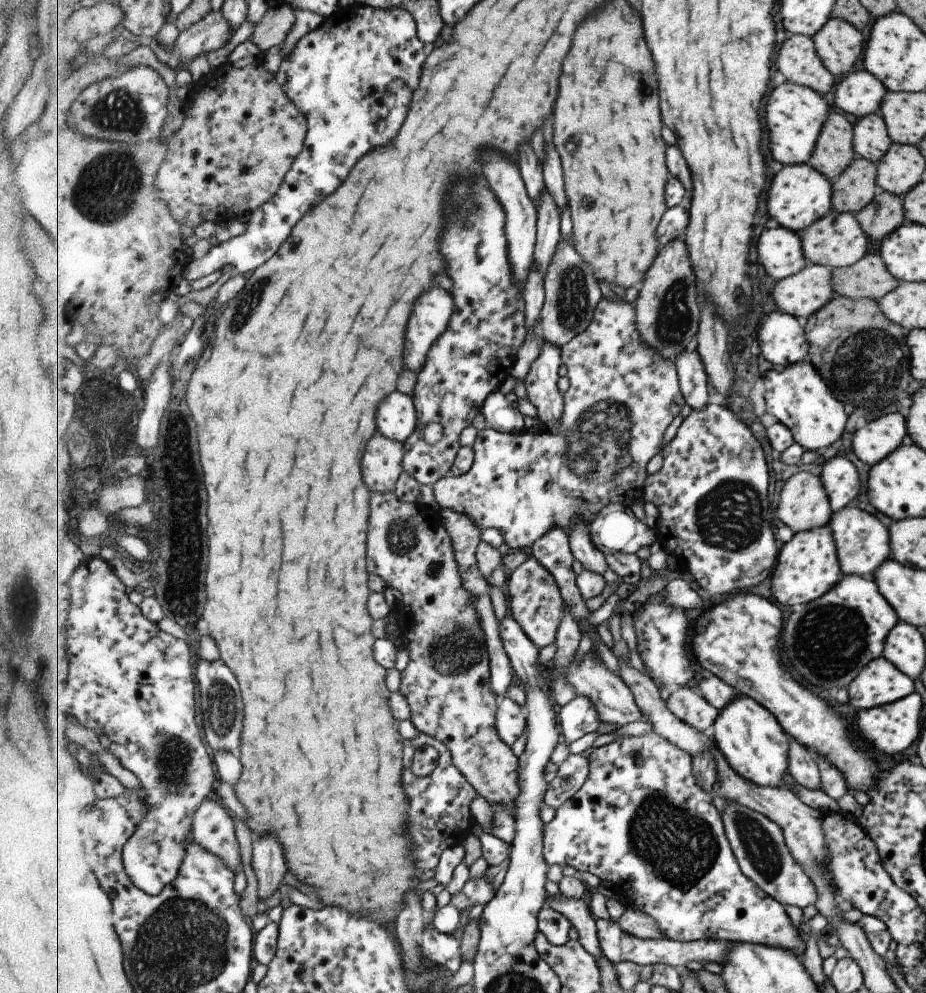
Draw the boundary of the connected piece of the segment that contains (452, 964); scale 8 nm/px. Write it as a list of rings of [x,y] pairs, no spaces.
[[[428,926],[421,938],[420,948],[425,958],[440,967],[447,967],[453,973],[459,970],[462,960],[461,941],[459,942],[451,933],[444,933],[434,926]]]

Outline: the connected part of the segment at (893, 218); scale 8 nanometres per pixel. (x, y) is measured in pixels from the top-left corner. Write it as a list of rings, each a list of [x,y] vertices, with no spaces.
[[[881,190],[855,217],[871,240],[881,240],[905,222],[901,198]]]

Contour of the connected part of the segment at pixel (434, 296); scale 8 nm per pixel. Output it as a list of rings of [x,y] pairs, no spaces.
[[[435,286],[423,294],[421,304],[415,302],[415,318],[407,330],[407,368],[416,373],[426,364],[434,342],[441,338],[450,325],[457,306],[450,291]]]

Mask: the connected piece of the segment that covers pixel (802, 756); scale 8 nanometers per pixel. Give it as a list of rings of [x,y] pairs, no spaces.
[[[790,736],[790,766],[789,774],[799,785],[805,785],[812,789],[820,789],[819,774],[815,764],[814,754],[810,748],[799,742],[797,738]]]

